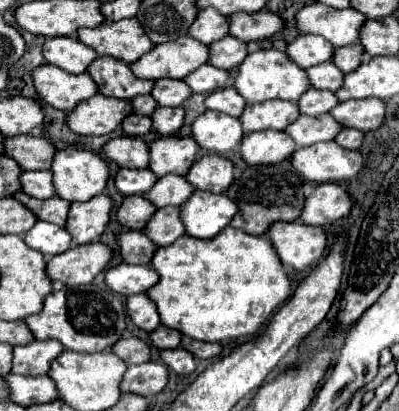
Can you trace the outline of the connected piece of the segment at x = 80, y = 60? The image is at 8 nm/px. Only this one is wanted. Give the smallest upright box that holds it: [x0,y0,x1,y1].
[43,36,97,74]

